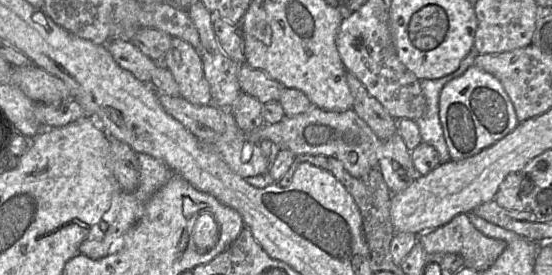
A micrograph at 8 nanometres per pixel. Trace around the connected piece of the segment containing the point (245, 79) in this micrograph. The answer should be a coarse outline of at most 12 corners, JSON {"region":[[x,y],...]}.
{"region":[[247,64],[238,80],[242,93],[262,104],[278,101],[280,82]]}

